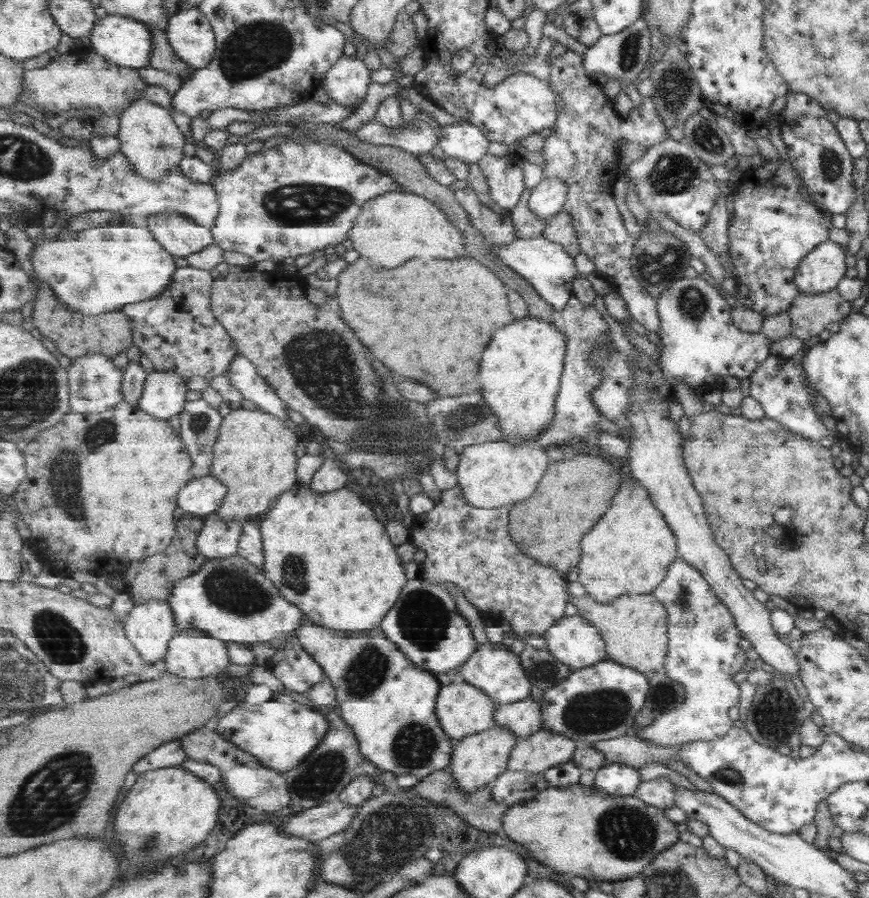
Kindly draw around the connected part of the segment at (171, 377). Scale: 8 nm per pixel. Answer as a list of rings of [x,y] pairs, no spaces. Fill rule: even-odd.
[[[156,372],[148,376],[138,405],[155,418],[169,420],[186,409],[187,379],[177,373]]]

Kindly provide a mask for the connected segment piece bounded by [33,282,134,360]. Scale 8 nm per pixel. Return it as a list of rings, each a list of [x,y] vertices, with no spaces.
[[[46,282],[39,283],[33,304],[35,332],[44,335],[48,344],[57,344],[59,350],[71,360],[98,352],[115,358],[134,344],[130,318],[122,310],[97,315],[83,314],[61,302]]]

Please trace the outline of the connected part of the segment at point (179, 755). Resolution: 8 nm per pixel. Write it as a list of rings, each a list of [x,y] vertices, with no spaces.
[[[178,739],[166,742],[159,746],[158,749],[146,754],[146,756],[134,766],[133,770],[140,775],[143,772],[149,772],[151,770],[181,765],[187,759],[187,753]]]

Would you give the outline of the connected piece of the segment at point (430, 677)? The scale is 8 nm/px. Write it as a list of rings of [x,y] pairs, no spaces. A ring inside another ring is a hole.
[[[310,623],[295,634],[302,648],[325,670],[325,677],[334,682],[341,717],[356,734],[360,753],[374,765],[387,772],[413,774],[419,781],[435,771],[449,768],[453,762],[455,740],[441,728],[435,702],[441,690],[441,682],[429,670],[417,666],[395,642],[387,639],[383,629],[365,633],[345,633]]]

